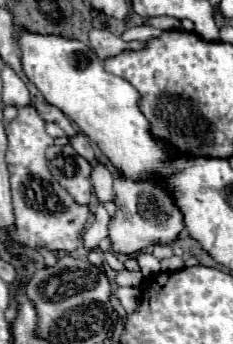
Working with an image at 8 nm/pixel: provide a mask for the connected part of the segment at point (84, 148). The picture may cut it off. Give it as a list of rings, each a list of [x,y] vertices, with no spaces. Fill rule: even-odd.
[[[76,133],[72,139],[70,139],[70,145],[82,155],[82,157],[86,157],[92,165],[96,163],[96,157],[94,157],[94,151],[92,151],[92,147],[90,147],[90,141],[88,141],[88,137],[84,135],[84,133]]]

